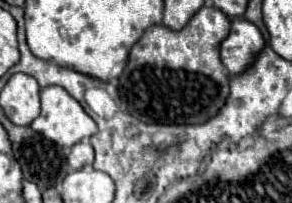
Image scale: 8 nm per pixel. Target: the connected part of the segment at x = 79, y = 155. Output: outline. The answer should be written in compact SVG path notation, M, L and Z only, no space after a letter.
M82 140L76 146L72 146L72 150L68 154L68 164L74 170L92 166L92 162L94 162L94 148L92 148L92 144L88 140Z

